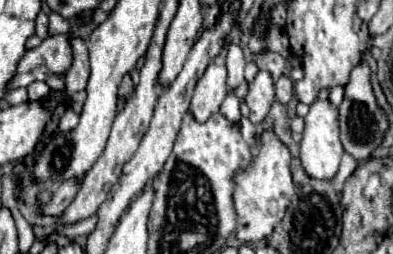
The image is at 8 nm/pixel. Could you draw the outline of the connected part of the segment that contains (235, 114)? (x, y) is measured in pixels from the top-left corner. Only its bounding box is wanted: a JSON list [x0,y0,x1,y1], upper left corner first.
[219,93,241,121]

